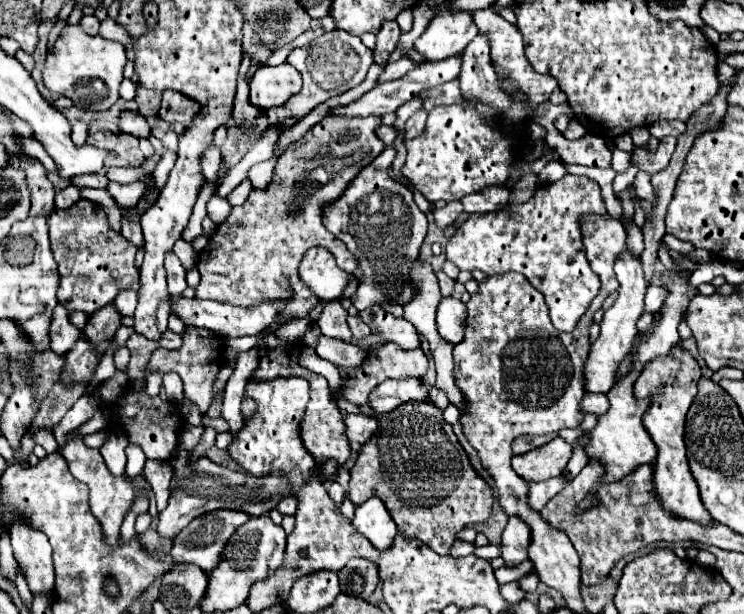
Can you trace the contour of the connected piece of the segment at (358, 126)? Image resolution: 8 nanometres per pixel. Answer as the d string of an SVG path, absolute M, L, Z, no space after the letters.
M376 116L354 120L326 118L312 126L304 138L290 144L276 164L274 182L268 190L252 190L246 204L234 206L226 222L216 228L200 252L198 270L202 280L196 288L196 298L236 306L288 300L284 310L278 312L278 318L306 318L314 304L318 304L318 296L314 296L298 274L298 264L306 250L314 246L326 248L336 256L338 264L350 264L350 272L354 274L354 256L350 256L342 240L326 232L320 208L342 196L346 184L384 150L384 144L374 134L376 126L380 126L380 118Z

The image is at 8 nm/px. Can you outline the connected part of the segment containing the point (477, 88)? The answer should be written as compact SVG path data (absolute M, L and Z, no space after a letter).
M478 34L462 54L460 88L464 96L474 96L486 100L486 104L506 110L510 108L508 96L498 90L498 76L490 62L490 42L486 36Z

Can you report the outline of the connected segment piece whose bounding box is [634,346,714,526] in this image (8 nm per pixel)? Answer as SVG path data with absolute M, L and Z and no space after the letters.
M678 346L678 352L674 356L658 358L646 364L642 370L642 376L634 384L634 394L640 398L650 398L652 406L648 408L648 414L644 416L646 430L650 432L654 444L658 446L658 460L656 460L656 472L654 472L654 492L658 492L658 500L662 502L662 508L678 518L692 520L696 524L712 524L714 518L704 508L696 480L692 476L688 458L686 458L686 444L684 444L684 424L688 408L696 396L696 384L700 380L700 366L698 362L686 352L682 346Z

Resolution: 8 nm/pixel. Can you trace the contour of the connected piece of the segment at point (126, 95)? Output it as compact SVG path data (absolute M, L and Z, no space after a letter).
M125 78L120 85L120 96L125 100L133 100L136 97L137 87L137 83Z

